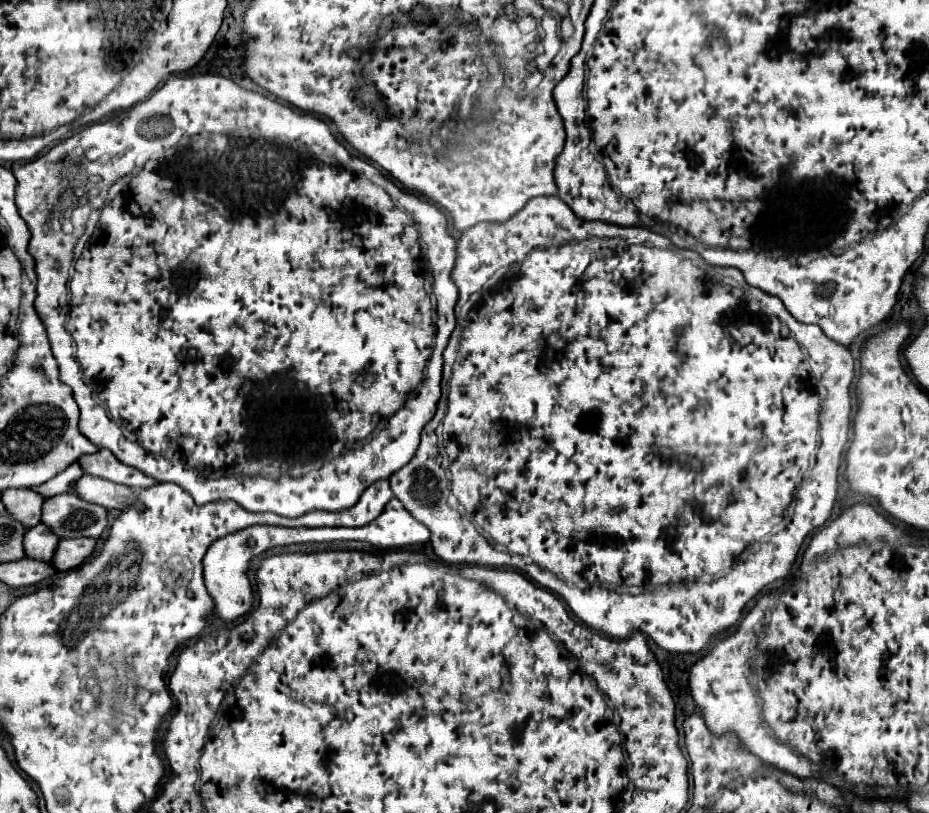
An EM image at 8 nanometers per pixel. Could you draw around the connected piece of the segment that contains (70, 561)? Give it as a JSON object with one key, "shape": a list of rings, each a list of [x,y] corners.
{"shape":[[[78,538],[78,540],[60,540],[56,546],[56,552],[50,560],[54,570],[68,572],[72,568],[78,568],[94,550],[96,538]]]}

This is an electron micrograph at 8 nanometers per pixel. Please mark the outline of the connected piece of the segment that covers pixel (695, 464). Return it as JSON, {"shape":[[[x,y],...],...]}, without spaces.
{"shape":[[[558,196],[532,198],[520,212],[516,212],[516,216],[508,218],[506,222],[498,222],[498,224],[482,222],[482,224],[476,224],[474,228],[466,230],[458,240],[458,260],[456,260],[452,278],[460,292],[456,308],[458,310],[462,308],[462,336],[458,336],[458,324],[456,324],[456,330],[450,336],[450,344],[454,346],[454,348],[450,346],[450,350],[454,350],[456,356],[454,356],[452,366],[446,368],[446,376],[442,380],[444,382],[444,392],[442,392],[444,404],[442,402],[438,404],[438,410],[436,410],[438,414],[422,430],[422,442],[420,442],[418,452],[414,454],[414,460],[410,460],[410,464],[406,464],[406,468],[400,468],[398,472],[394,472],[394,476],[390,476],[390,488],[392,488],[394,496],[404,504],[404,508],[416,520],[420,520],[432,532],[432,548],[434,548],[436,556],[440,556],[448,564],[476,564],[476,566],[494,566],[494,568],[506,566],[506,568],[520,570],[520,572],[528,574],[536,584],[562,596],[563,600],[566,600],[566,604],[570,606],[570,610],[583,624],[610,636],[610,638],[624,640],[630,637],[632,631],[640,630],[662,650],[672,652],[672,654],[696,654],[696,652],[704,650],[716,634],[732,628],[740,620],[744,606],[764,586],[788,576],[792,564],[796,562],[796,554],[798,554],[804,538],[808,534],[812,534],[816,528],[820,528],[830,518],[832,506],[836,500],[836,492],[838,492],[838,464],[841,465],[842,461],[846,461],[846,452],[850,450],[850,444],[854,442],[854,416],[858,409],[856,384],[860,380],[862,366],[855,364],[854,368],[850,350],[846,346],[836,344],[834,340],[826,338],[818,326],[806,326],[806,324],[794,320],[792,314],[784,308],[784,304],[776,296],[770,296],[770,294],[746,284],[740,270],[710,266],[702,260],[702,256],[698,252],[680,250],[666,236],[656,234],[642,226],[616,226],[616,224],[606,224],[606,222],[580,220]]]}

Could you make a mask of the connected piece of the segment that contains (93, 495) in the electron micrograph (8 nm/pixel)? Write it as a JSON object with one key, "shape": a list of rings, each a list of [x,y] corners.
{"shape":[[[82,476],[76,480],[74,484],[74,494],[84,500],[84,502],[94,502],[100,504],[104,508],[126,508],[126,504],[130,500],[134,500],[136,492],[128,486],[120,486],[120,484],[110,484],[108,480],[96,478],[96,476]]]}

